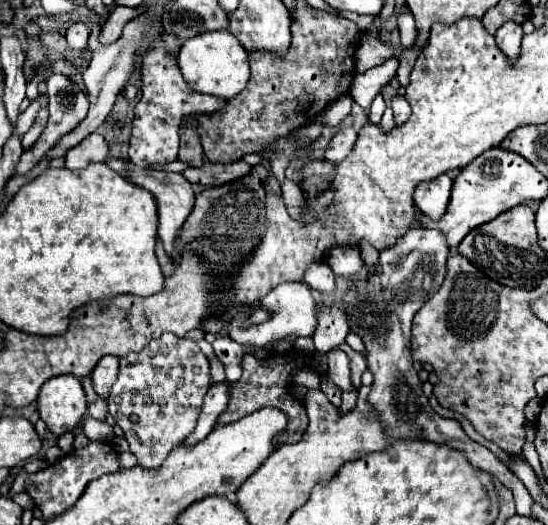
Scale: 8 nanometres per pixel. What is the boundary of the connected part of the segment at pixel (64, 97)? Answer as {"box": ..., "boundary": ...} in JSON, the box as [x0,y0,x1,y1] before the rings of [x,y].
{"box":[16,74,88,174],"boundary":[[[54,74],[54,76],[50,76],[46,80],[46,84],[48,84],[48,96],[50,96],[50,118],[48,118],[48,124],[46,124],[42,136],[36,140],[36,144],[30,150],[24,150],[24,154],[22,154],[22,158],[20,158],[18,166],[16,166],[18,174],[28,172],[36,162],[40,162],[42,156],[56,144],[56,140],[60,136],[68,134],[68,132],[72,132],[80,124],[80,120],[84,120],[84,116],[88,112],[88,98],[86,98],[86,94],[82,94],[78,90],[78,84],[74,84],[70,78]]]}

